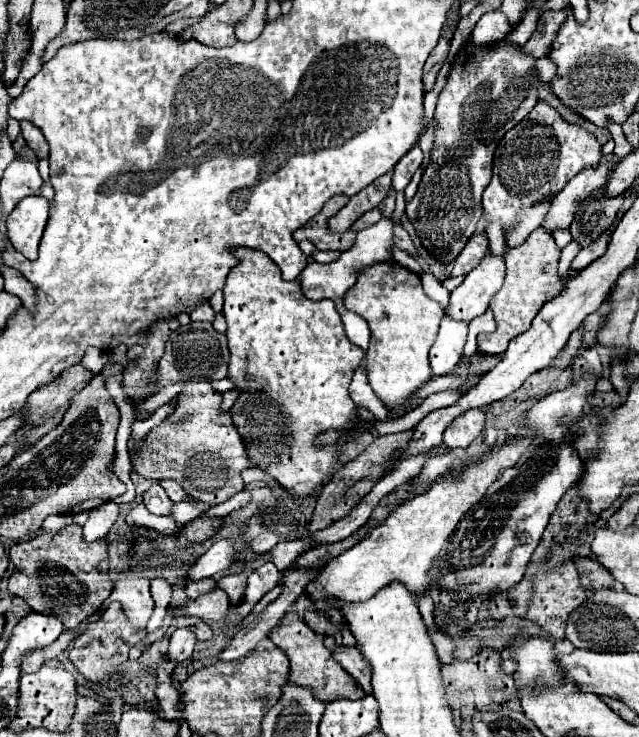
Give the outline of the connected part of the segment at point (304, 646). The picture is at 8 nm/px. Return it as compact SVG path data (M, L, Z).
M295 610L287 612L283 616L283 620L273 628L273 632L269 634L271 642L281 648L289 662L291 662L291 668L289 668L289 680L293 684L299 684L299 686L311 686L315 696L319 700L325 700L325 702L333 702L333 700L339 700L339 698L363 698L363 690L355 688L353 684L353 678L341 668L339 662L335 662L335 658L331 656L329 648L323 644L323 638L317 636L301 618Z

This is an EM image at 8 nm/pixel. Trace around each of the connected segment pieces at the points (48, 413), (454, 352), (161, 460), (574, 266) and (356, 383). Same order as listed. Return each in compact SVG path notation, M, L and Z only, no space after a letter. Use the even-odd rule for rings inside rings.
M73 364L73 368L61 372L57 380L43 384L41 388L37 388L37 392L29 394L29 400L25 404L25 408L29 408L27 424L39 424L29 442L37 442L61 422L65 410L69 408L71 396L85 388L91 378L93 372L89 368L85 368L83 364Z
M443 314L439 336L429 352L429 364L435 376L449 374L459 364L459 360L463 358L463 346L467 342L467 328L469 324Z
M185 382L183 392L175 398L175 410L159 424L159 430L153 428L153 432L149 432L145 440L141 440L141 448L137 448L137 452L131 452L133 472L153 480L175 480L189 496L205 504L221 504L229 496L235 496L239 492L239 474L241 470L249 468L249 460L229 412L223 412L219 404L221 394L213 390L209 382Z
M603 234L599 240L595 240L591 246L587 246L587 248L581 248L579 250L579 254L573 258L573 262L571 262L571 270L581 270L581 268L587 268L595 258L599 258L605 250L607 250L607 244L609 244L609 238L607 238L607 234Z
M359 368L359 372L353 376L351 380L351 398L357 406L369 410L377 422L383 422L387 418L387 408L377 400L377 396L371 392L371 386L367 382L367 376L363 374L363 370Z

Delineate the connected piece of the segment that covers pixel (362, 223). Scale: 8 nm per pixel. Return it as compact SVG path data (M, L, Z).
M373 208L373 210L365 212L365 214L363 214L355 224L353 224L353 228L355 228L355 230L363 230L363 228L375 224L379 218L381 218L381 210L379 210L379 208Z

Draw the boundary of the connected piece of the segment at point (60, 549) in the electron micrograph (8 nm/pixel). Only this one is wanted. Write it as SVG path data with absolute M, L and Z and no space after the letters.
M77 524L65 526L59 532L43 532L33 540L11 546L9 558L19 570L9 578L9 592L21 596L35 612L57 616L67 630L75 630L87 616L101 608L113 590L111 580L97 572L97 564L105 556L107 540L85 542Z

